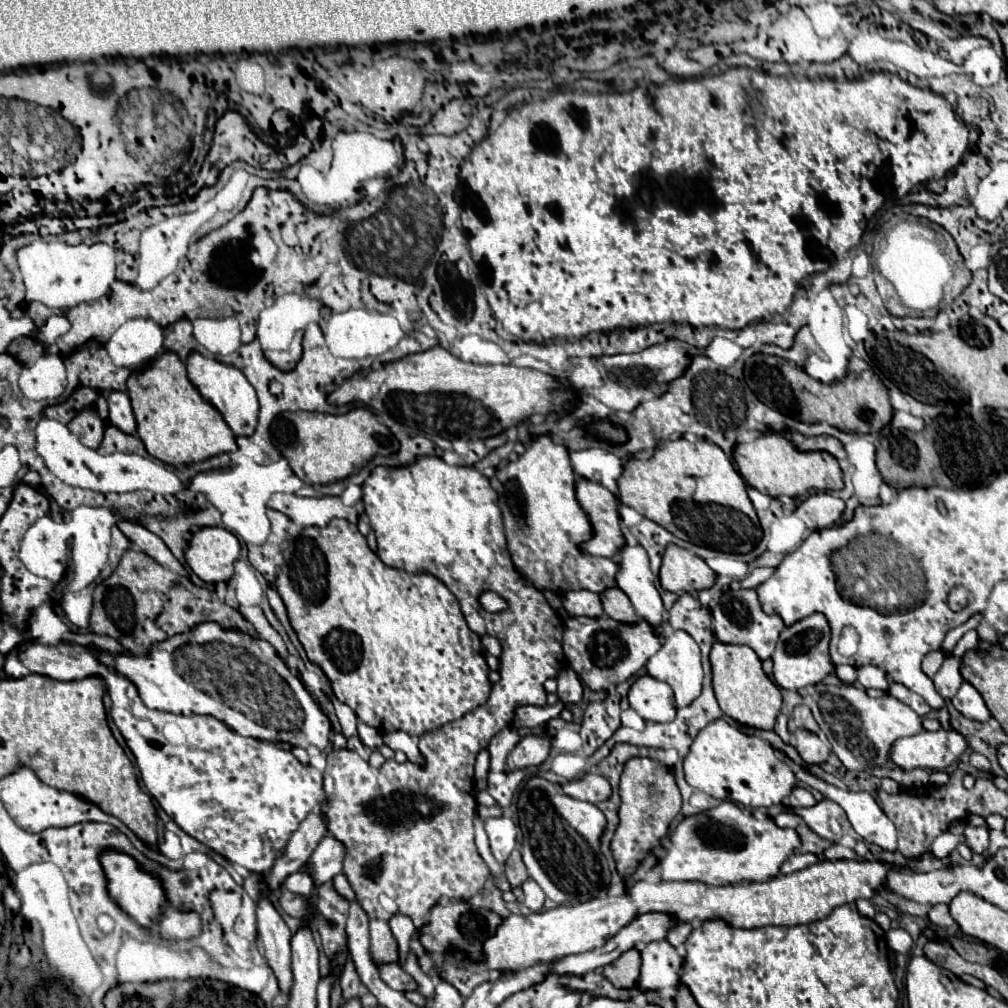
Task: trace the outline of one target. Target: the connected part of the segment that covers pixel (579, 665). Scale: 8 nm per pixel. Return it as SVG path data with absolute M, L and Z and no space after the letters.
M575 618L573 626L567 626L563 632L563 650L581 682L589 690L599 692L641 674L645 662L663 646L663 640L663 632L645 620L617 622L611 618Z

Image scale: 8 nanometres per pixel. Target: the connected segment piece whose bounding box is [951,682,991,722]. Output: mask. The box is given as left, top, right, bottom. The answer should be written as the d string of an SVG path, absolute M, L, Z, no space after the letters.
M963 682L959 692L955 694L955 698L951 700L953 706L969 720L975 720L975 722L987 722L989 720L989 710L981 698L981 694L969 684L969 682Z

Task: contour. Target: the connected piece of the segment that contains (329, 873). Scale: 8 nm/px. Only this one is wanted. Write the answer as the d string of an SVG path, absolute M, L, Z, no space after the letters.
M327 834L307 860L307 868L311 868L311 876L315 876L315 884L319 886L343 872L343 860L345 860L343 844Z

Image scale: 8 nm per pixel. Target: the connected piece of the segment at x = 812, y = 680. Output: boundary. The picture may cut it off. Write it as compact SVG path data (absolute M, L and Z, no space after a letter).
M813 614L785 628L771 656L773 676L775 676L777 686L781 686L783 690L801 690L801 688L819 684L829 674L835 674L835 666L829 658L829 640L831 640L831 628L823 614Z

